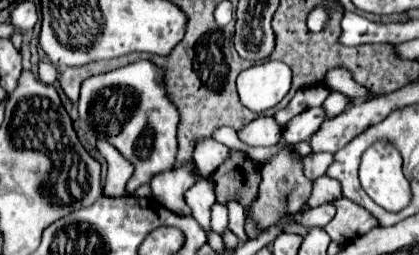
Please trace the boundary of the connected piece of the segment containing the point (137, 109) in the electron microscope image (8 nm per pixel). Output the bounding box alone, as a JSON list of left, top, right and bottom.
[78,61,180,195]

